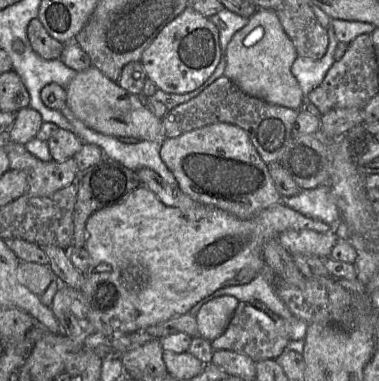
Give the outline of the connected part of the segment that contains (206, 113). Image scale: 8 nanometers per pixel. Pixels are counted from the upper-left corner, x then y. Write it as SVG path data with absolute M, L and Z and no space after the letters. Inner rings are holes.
M222 76L198 96L170 110L163 120L166 139L216 123L236 125L248 134L261 159L266 163L280 162L293 140L292 130L300 109L290 109L247 95L230 79Z

